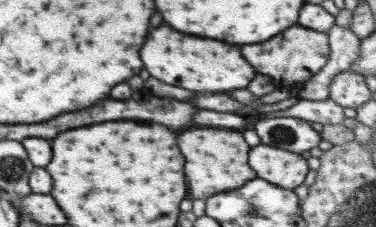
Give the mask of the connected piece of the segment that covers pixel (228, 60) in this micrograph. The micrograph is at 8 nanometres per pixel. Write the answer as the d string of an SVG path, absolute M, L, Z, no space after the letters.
M166 25L156 27L146 35L144 45L140 47L140 59L144 69L150 73L150 77L188 91L218 93L228 89L244 89L254 77L252 67L240 57L238 47L214 39L180 35L178 31L172 31Z

